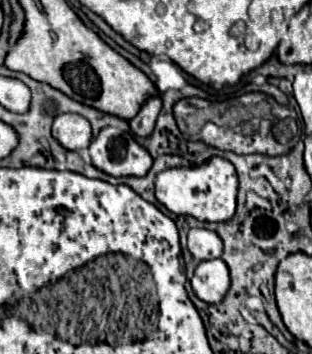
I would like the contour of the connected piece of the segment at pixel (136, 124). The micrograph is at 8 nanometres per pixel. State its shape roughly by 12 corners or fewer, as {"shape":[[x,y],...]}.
{"shape":[[158,96],[142,104],[130,120],[132,132],[150,136],[162,108]]}

